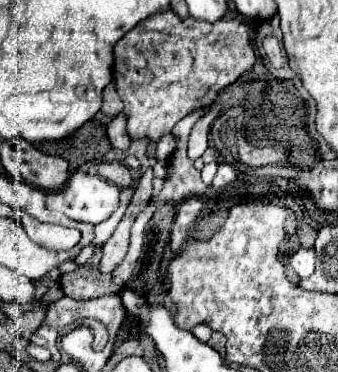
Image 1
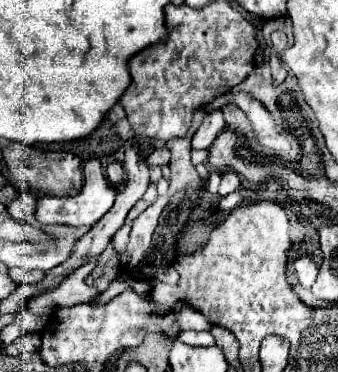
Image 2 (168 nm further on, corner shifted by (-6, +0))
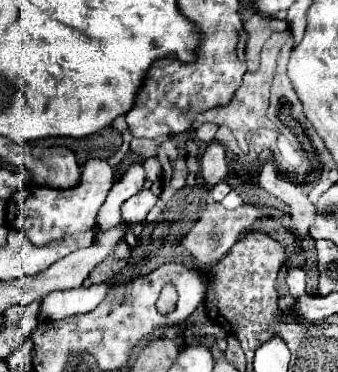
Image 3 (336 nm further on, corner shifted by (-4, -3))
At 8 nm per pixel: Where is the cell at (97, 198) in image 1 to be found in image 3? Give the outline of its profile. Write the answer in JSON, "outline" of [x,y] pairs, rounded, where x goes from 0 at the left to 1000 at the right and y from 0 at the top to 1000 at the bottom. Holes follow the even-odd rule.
{"outline":[[[260,427],[225,503],[154,508],[101,497],[65,513],[53,530],[59,540],[47,540],[47,556],[30,562],[24,599],[41,605],[53,621],[65,621],[77,642],[112,664],[142,659],[148,648],[172,648],[195,632],[231,632],[243,621],[278,616],[290,562],[331,497],[337,497],[337,454],[308,427]]]}

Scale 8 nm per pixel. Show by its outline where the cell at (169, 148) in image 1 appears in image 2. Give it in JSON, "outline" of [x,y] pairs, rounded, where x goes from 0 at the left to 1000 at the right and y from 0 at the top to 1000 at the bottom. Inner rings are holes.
{"outline":[[[491,392],[479,398],[462,398],[438,425],[432,425],[438,446],[479,446],[479,441],[497,441],[503,435],[503,403]]]}

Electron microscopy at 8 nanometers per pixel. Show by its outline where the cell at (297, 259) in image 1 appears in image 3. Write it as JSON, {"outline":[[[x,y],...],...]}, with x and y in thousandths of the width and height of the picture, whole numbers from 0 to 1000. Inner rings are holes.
{"outline":[[[852,723],[846,766],[858,772],[858,793],[888,793],[899,788],[905,772],[905,734],[893,723]]]}

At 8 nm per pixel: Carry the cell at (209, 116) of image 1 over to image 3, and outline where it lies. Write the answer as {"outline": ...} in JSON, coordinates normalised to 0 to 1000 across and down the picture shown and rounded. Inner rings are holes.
{"outline":[[[604,331],[598,341],[580,347],[580,368],[598,379],[598,384],[627,384],[633,379],[633,363],[639,363],[639,336],[621,336],[621,331]]]}

